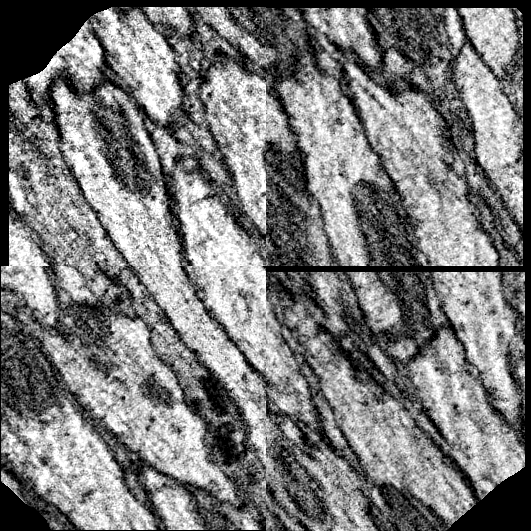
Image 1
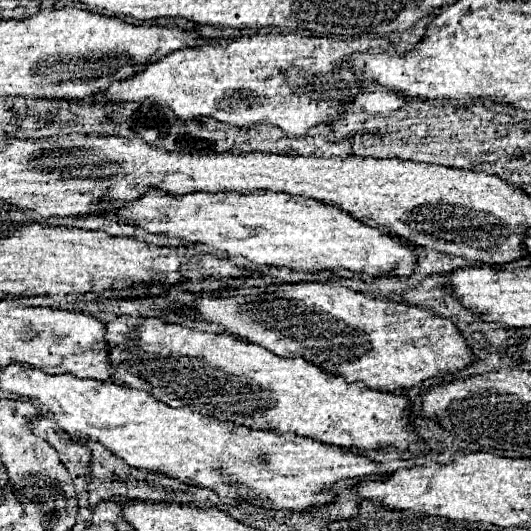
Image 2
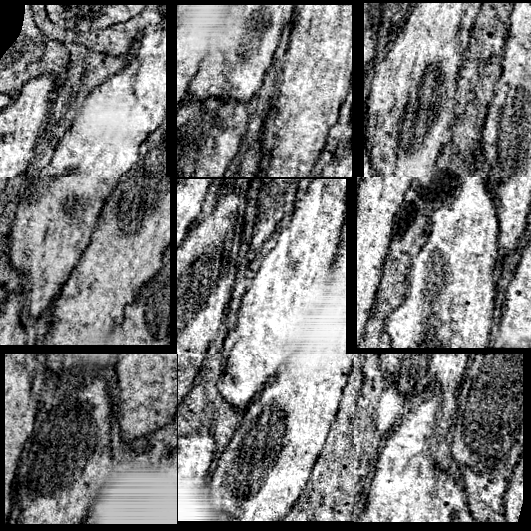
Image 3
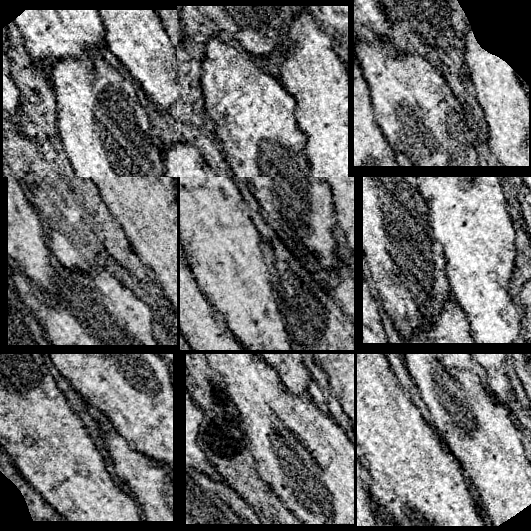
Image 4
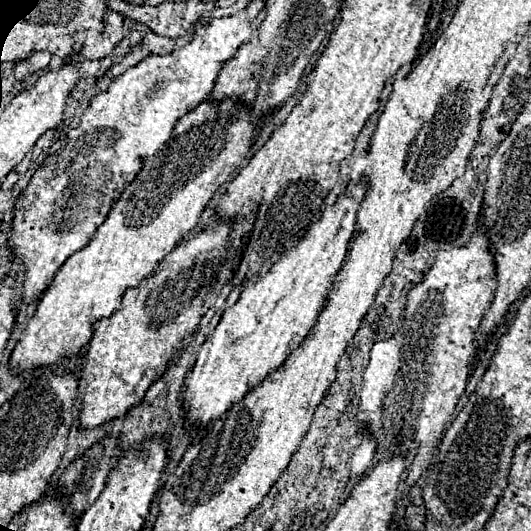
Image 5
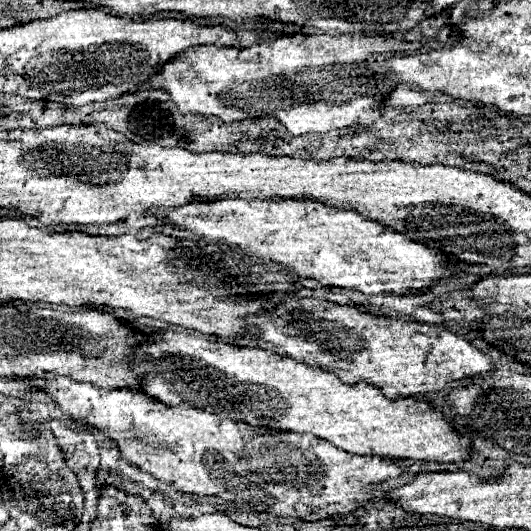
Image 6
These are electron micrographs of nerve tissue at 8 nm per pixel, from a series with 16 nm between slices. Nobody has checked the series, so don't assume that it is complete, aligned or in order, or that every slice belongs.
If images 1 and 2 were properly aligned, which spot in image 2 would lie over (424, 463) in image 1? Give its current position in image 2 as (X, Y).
(13, 274)

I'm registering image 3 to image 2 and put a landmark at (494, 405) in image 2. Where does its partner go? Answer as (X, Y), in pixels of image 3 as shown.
(78, 445)

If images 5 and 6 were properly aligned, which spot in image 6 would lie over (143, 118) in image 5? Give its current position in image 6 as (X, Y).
(182, 438)

